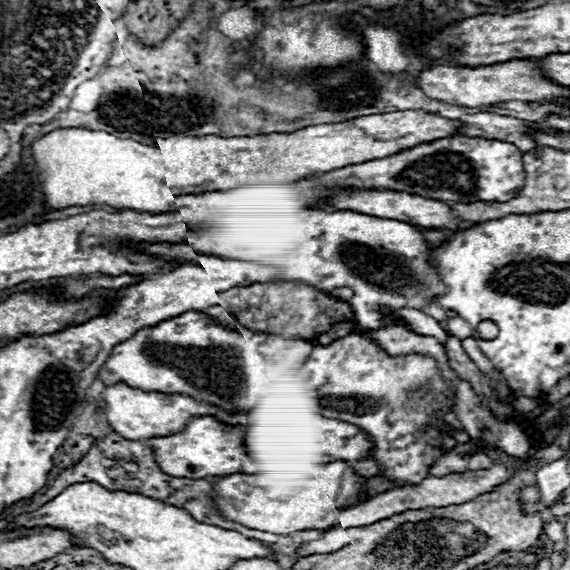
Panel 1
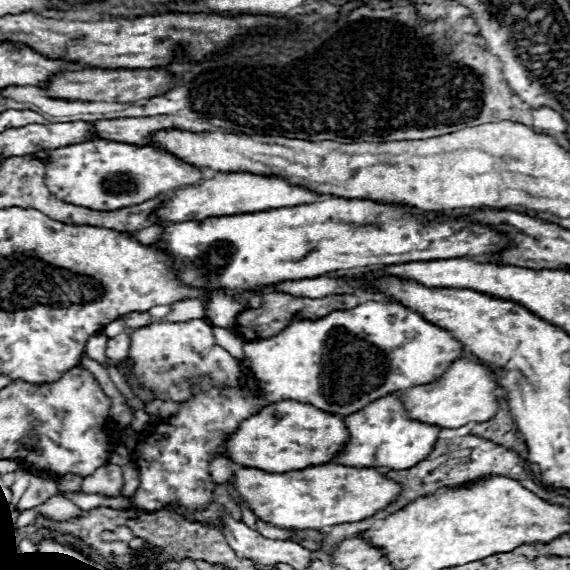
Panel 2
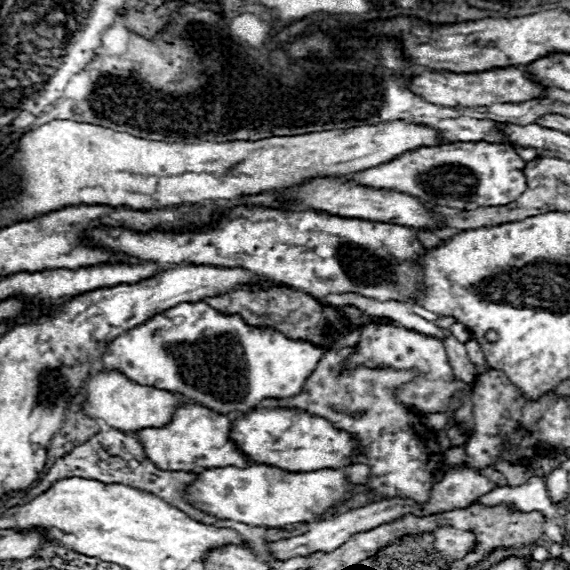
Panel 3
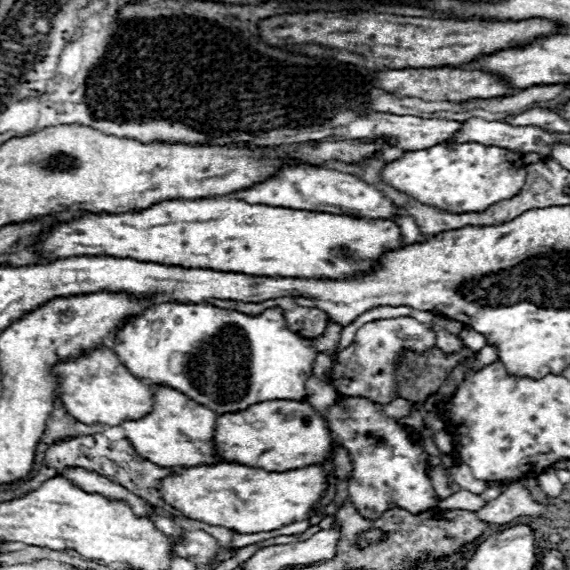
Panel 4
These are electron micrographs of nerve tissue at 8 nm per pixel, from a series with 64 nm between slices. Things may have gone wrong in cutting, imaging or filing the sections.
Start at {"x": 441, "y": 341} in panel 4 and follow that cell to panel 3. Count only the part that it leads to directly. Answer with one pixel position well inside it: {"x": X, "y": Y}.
{"x": 466, "y": 371}

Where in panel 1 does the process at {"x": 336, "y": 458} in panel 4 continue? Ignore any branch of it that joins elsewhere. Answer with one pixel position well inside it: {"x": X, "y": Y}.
{"x": 366, "y": 468}

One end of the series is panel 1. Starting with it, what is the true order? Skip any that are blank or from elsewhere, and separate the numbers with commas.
1, 3, 2, 4

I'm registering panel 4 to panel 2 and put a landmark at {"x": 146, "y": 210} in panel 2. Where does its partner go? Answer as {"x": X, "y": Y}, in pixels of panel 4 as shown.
{"x": 423, "y": 210}

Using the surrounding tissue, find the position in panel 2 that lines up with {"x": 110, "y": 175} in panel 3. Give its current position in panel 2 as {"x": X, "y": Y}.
{"x": 459, "y": 175}

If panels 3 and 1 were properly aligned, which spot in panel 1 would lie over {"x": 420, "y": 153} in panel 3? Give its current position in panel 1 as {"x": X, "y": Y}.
{"x": 416, "y": 146}

